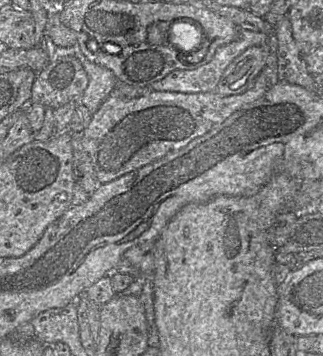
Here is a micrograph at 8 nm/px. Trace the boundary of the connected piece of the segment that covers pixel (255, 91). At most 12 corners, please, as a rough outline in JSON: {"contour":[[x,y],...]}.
{"contour":[[278,82],[241,94],[114,92],[79,136],[99,184],[188,145]]}

